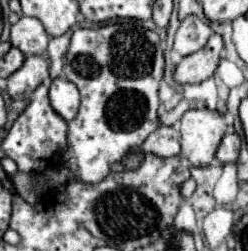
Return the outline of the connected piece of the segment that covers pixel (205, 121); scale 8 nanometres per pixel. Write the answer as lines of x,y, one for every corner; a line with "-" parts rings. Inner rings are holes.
189,109
181,117
181,153
193,167
207,167
227,131
223,115
211,109

